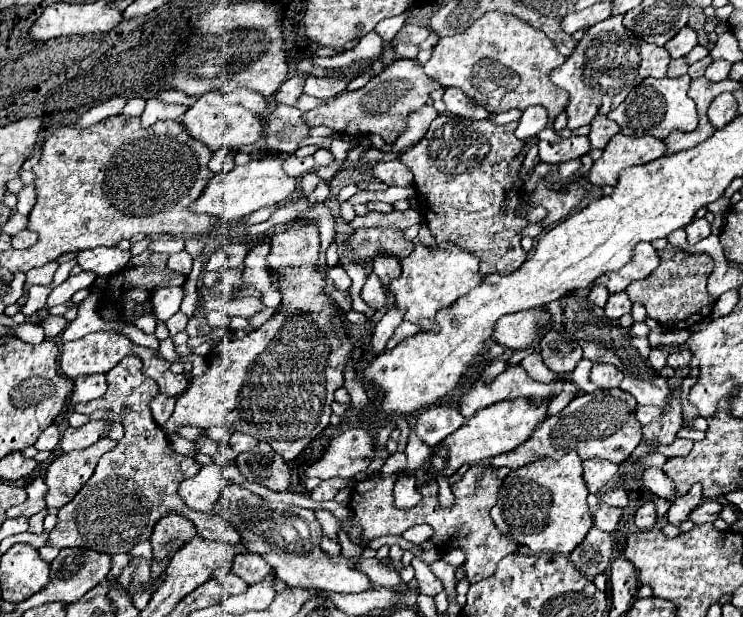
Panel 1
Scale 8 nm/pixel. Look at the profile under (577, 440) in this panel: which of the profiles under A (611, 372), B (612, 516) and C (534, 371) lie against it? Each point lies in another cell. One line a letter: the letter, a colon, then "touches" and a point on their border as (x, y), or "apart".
A: touches (609, 389)
B: apart
C: apart

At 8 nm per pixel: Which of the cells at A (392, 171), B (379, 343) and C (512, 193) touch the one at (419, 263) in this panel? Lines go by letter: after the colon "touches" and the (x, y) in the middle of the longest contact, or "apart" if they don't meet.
A: apart
B: touches (402, 309)
C: touches (475, 256)

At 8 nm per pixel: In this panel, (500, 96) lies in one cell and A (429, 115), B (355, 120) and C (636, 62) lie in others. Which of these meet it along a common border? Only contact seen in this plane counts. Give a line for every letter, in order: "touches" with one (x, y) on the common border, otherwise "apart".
A: apart
B: touches (430, 76)
C: touches (558, 86)

